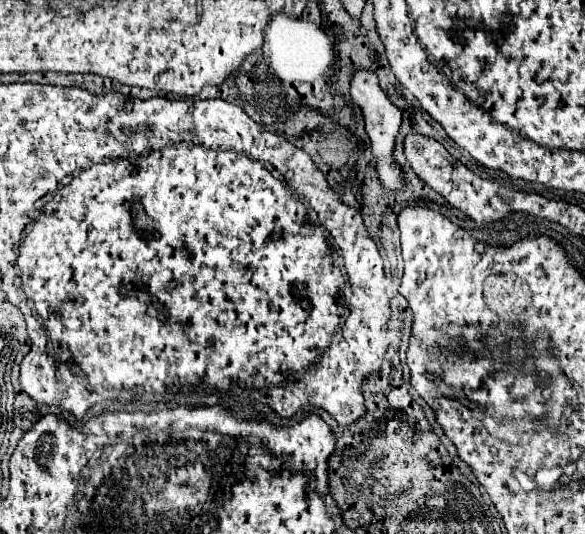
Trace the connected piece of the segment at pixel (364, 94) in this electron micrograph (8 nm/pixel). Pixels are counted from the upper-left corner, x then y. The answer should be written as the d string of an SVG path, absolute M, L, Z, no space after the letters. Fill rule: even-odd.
M356 69L354 71L354 75L350 79L350 95L352 95L352 101L362 109L362 115L364 115L364 121L366 121L366 133L368 133L368 137L372 141L372 151L374 151L374 157L376 157L376 169L378 169L380 181L382 181L382 185L386 189L390 189L390 191L396 193L404 185L402 169L400 169L400 165L392 157L394 139L396 139L396 135L400 131L402 111L382 91L376 73L374 71L368 71L368 69Z

